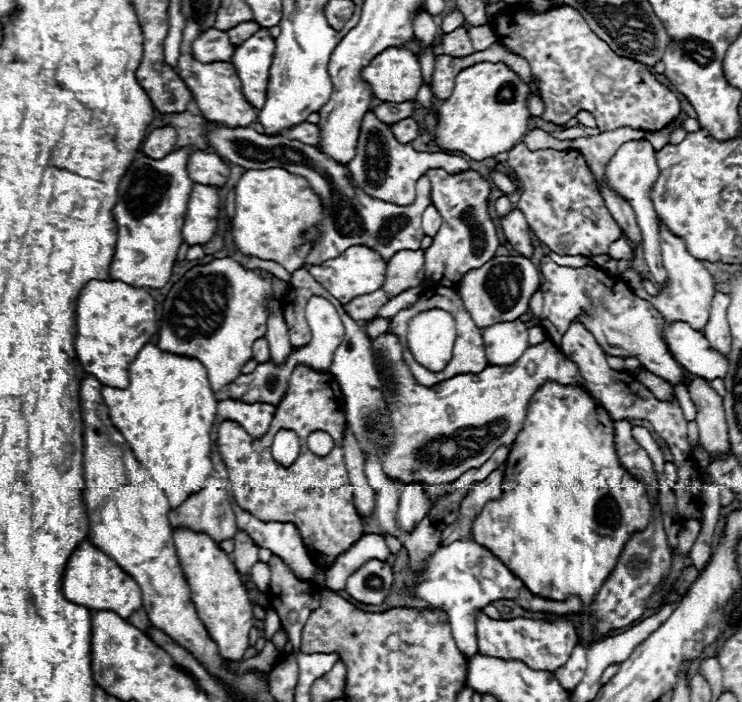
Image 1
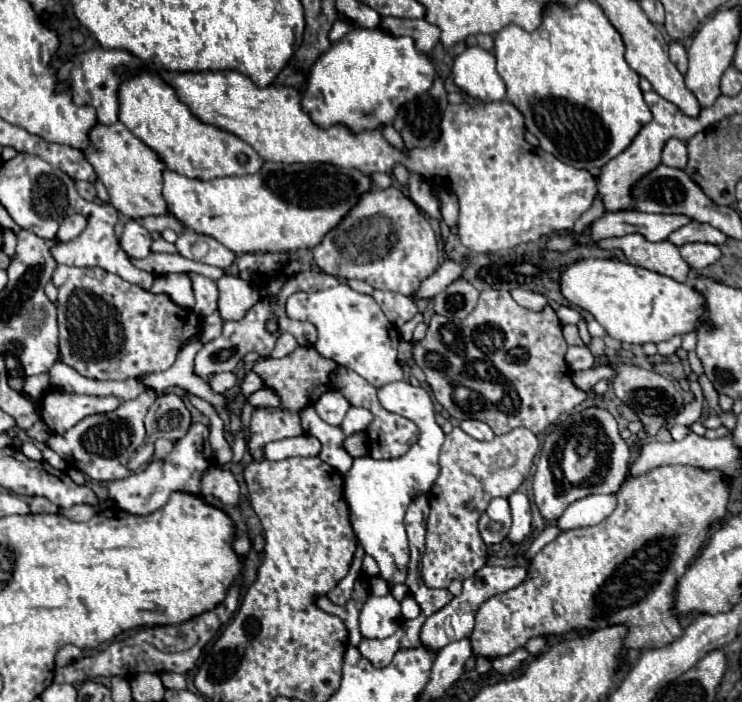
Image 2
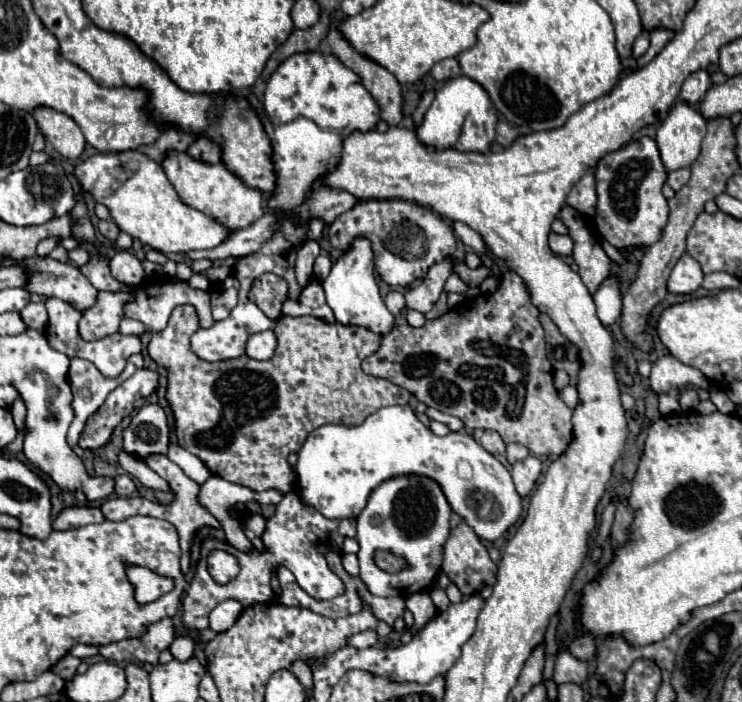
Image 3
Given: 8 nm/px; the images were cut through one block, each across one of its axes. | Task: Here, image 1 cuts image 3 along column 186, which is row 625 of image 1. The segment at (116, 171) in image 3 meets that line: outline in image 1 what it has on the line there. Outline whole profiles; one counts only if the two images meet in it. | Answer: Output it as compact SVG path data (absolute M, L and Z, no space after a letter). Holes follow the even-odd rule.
M176 528L172 538L180 566L190 586L190 598L210 638L218 644L220 656L226 660L242 660L244 652L250 646L248 632L254 624L254 612L252 612L252 602L248 598L248 590L232 558L218 546L218 542L214 542L204 532L196 532L190 528Z

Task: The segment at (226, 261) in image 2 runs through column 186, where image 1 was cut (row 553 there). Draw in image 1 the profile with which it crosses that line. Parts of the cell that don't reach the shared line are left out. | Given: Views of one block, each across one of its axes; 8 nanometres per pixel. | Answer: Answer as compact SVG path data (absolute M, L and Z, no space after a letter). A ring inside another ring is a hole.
M238 530L234 534L234 542L236 542L236 548L232 552L234 564L236 570L242 574L242 578L246 578L246 574L250 574L252 566L258 562L258 546L244 530Z

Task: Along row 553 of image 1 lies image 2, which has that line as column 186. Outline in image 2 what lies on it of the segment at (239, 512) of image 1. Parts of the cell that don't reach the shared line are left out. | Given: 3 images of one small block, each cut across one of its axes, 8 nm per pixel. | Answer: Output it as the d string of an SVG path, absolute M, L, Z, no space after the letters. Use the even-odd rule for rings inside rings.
M188 272L156 276L150 292L154 292L154 294L162 294L164 292L178 306L194 308L194 290L192 290L192 282L190 282L190 274Z

